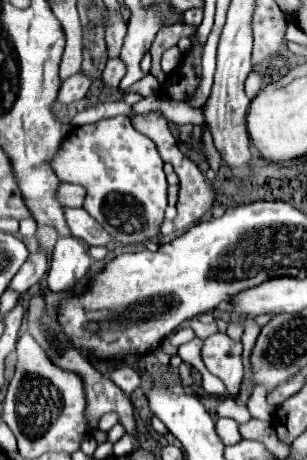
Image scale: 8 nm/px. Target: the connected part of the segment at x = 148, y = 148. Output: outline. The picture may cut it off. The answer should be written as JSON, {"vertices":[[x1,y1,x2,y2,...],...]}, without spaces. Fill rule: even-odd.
{"vertices":[[113,116,69,132,53,166,61,182,87,188,87,212,119,242,137,244,159,234,167,208,163,160,153,140,137,132,127,116]]}

